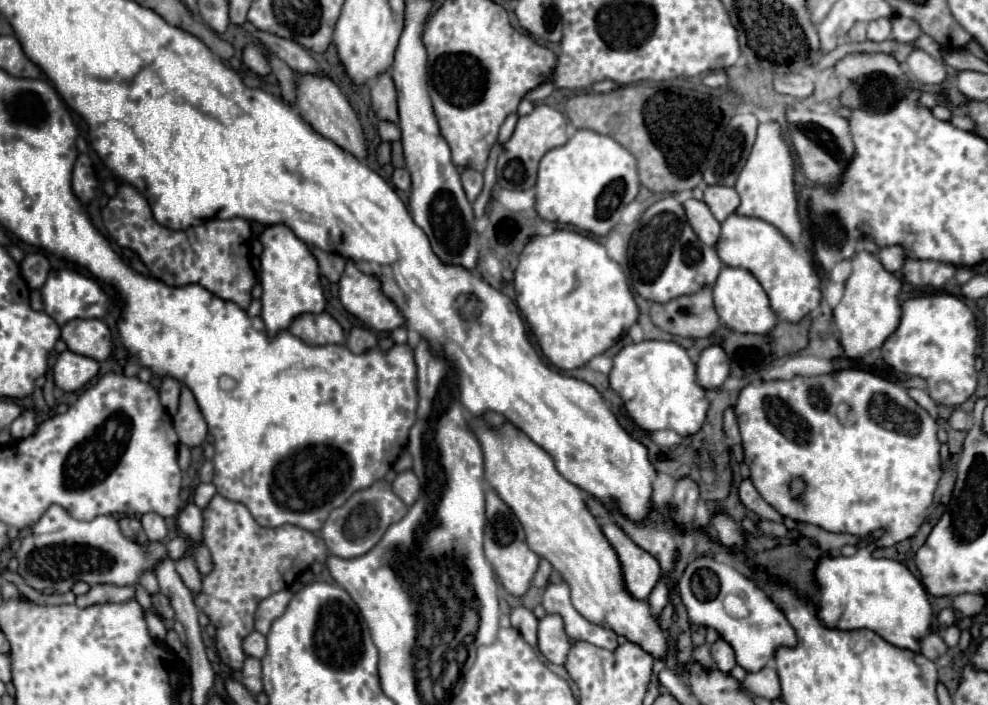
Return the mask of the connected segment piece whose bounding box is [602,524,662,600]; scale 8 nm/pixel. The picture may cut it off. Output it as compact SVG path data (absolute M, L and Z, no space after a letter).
M604 524L602 532L618 554L622 566L622 578L628 594L638 600L646 600L662 574L658 560L654 560L654 556L648 554L646 550L638 548L622 532L622 528L618 528L618 524Z

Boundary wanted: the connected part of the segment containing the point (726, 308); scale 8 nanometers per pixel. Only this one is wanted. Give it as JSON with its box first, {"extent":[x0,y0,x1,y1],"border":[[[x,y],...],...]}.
{"extent":[712,266,776,334],"border":[[[724,266],[716,284],[712,286],[712,294],[714,294],[714,306],[720,316],[720,322],[726,328],[742,334],[768,334],[774,328],[776,316],[770,308],[768,296],[748,270]]]}

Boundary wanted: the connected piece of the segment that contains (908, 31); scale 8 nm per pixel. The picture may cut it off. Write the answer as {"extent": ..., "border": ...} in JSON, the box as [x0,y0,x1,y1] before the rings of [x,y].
{"extent":[892,16,922,42],"border":[[[894,16],[892,18],[892,38],[898,42],[912,42],[922,34],[922,30],[918,28],[918,24],[910,18],[902,18],[902,16]]]}

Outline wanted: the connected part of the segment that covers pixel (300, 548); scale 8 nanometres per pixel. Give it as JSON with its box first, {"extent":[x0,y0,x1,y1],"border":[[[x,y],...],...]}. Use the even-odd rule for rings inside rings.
{"extent":[194,494,328,670],"border":[[[214,494],[214,498],[208,502],[208,506],[202,512],[204,512],[204,540],[202,542],[208,546],[214,566],[212,566],[210,574],[202,576],[202,588],[194,596],[194,604],[216,626],[216,650],[218,650],[220,660],[226,666],[240,670],[246,660],[246,654],[242,652],[242,640],[254,630],[254,614],[256,614],[258,602],[278,590],[288,588],[314,562],[324,564],[328,560],[328,548],[322,538],[318,538],[316,534],[312,534],[308,530],[292,526],[292,524],[284,524],[280,528],[262,528],[250,516],[250,512],[244,504],[232,502],[232,500],[224,498],[222,494]]]}

